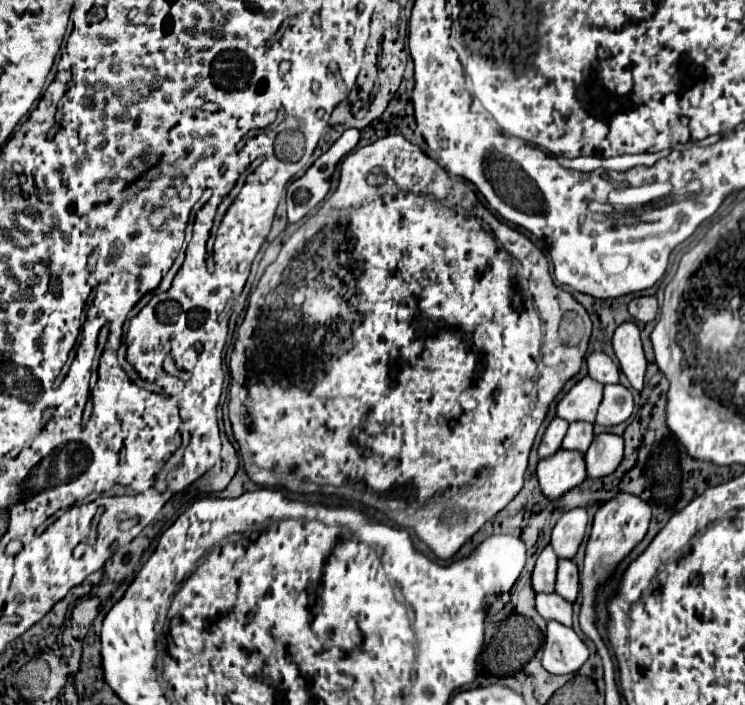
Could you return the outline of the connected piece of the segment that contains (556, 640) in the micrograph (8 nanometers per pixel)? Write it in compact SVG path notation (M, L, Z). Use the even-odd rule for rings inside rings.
M550 621L542 645L542 665L552 675L574 675L590 657L586 643L574 629Z

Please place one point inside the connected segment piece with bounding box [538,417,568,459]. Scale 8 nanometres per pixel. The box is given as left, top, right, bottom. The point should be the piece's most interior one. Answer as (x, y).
(552, 441)

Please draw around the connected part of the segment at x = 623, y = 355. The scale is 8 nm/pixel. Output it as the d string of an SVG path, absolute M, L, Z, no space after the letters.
M624 323L616 329L612 339L616 357L620 361L622 373L628 377L632 387L640 393L644 389L644 375L646 375L646 357L640 343L640 331L634 323Z

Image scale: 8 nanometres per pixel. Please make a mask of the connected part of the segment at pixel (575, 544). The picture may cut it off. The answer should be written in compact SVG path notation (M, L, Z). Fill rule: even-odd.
M572 509L560 517L552 531L552 541L550 545L554 547L556 555L560 559L574 559L582 539L586 535L586 525L588 525L588 515L584 509Z

